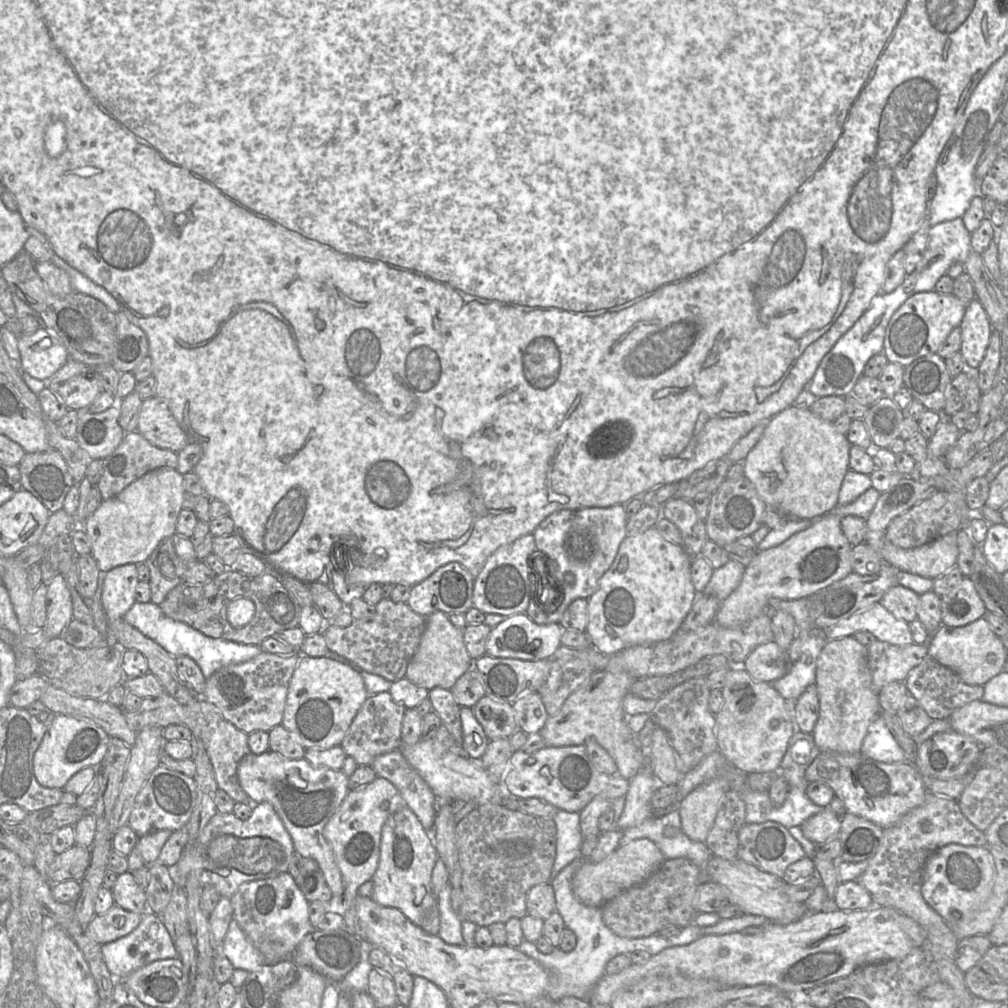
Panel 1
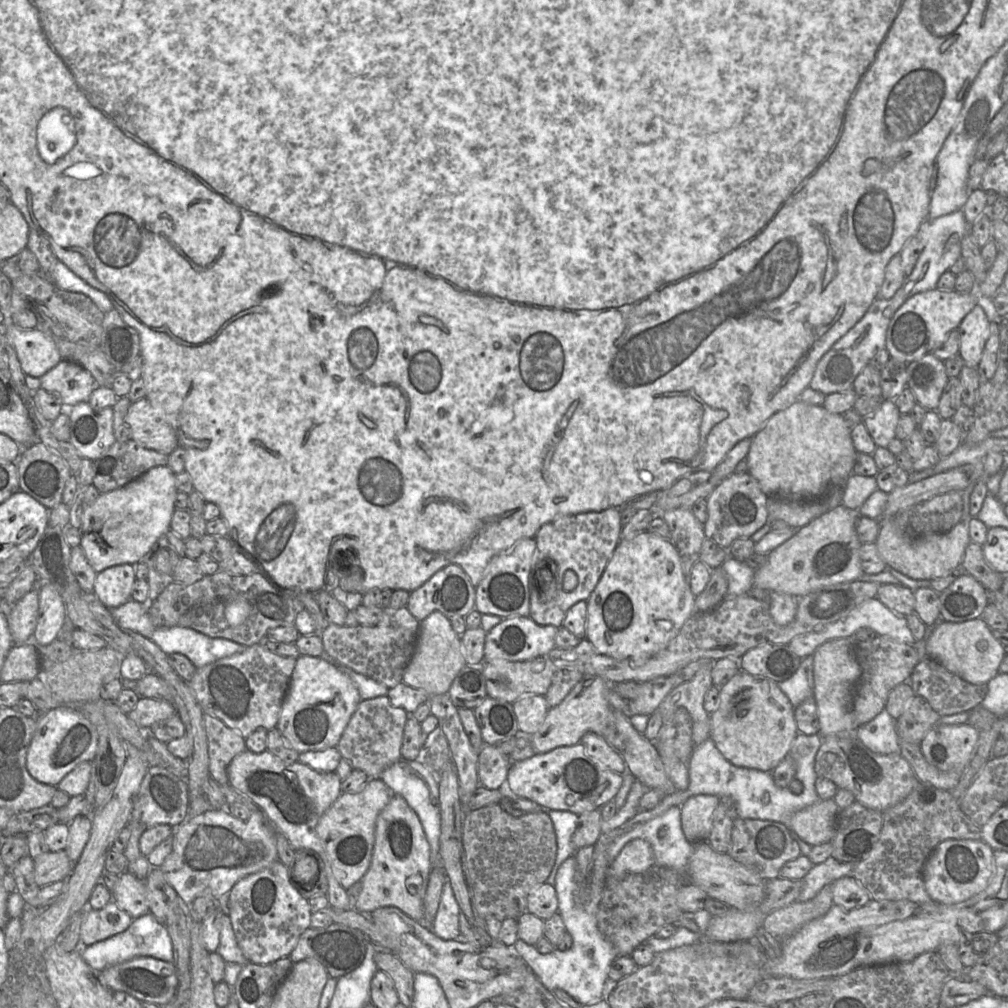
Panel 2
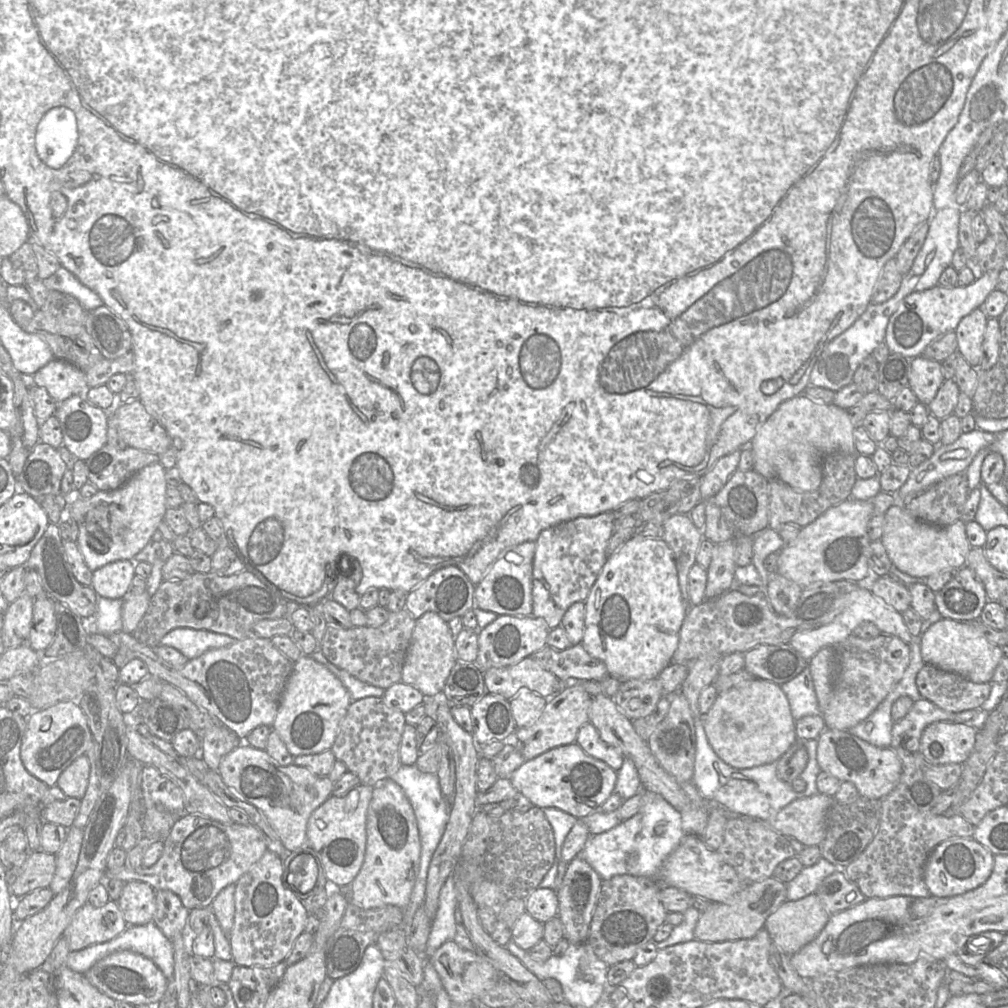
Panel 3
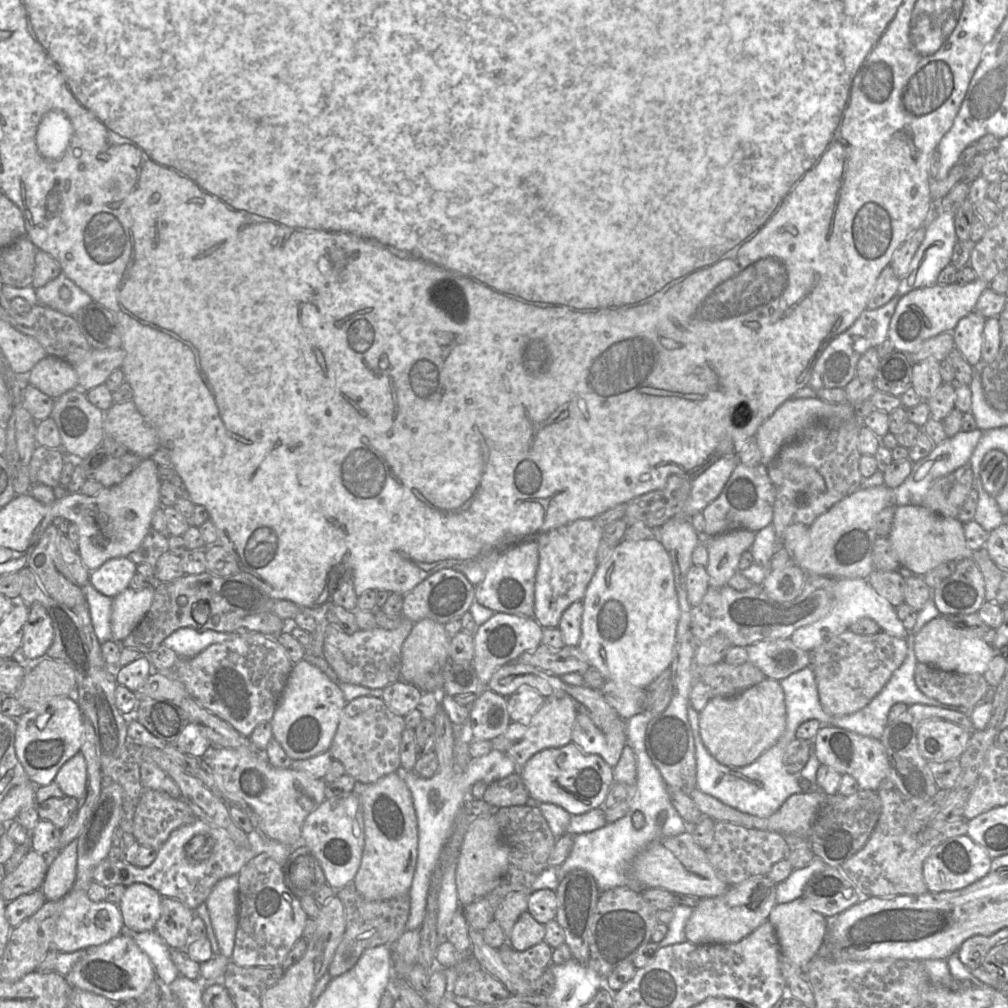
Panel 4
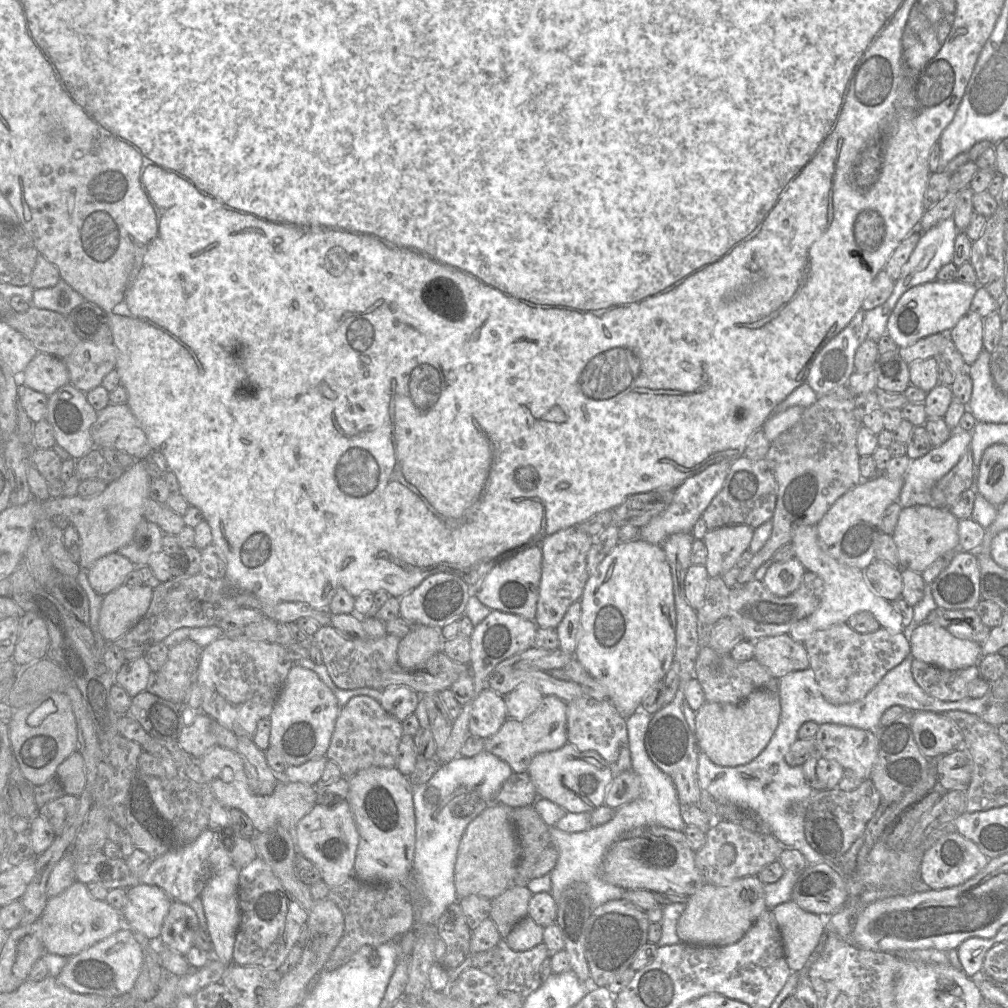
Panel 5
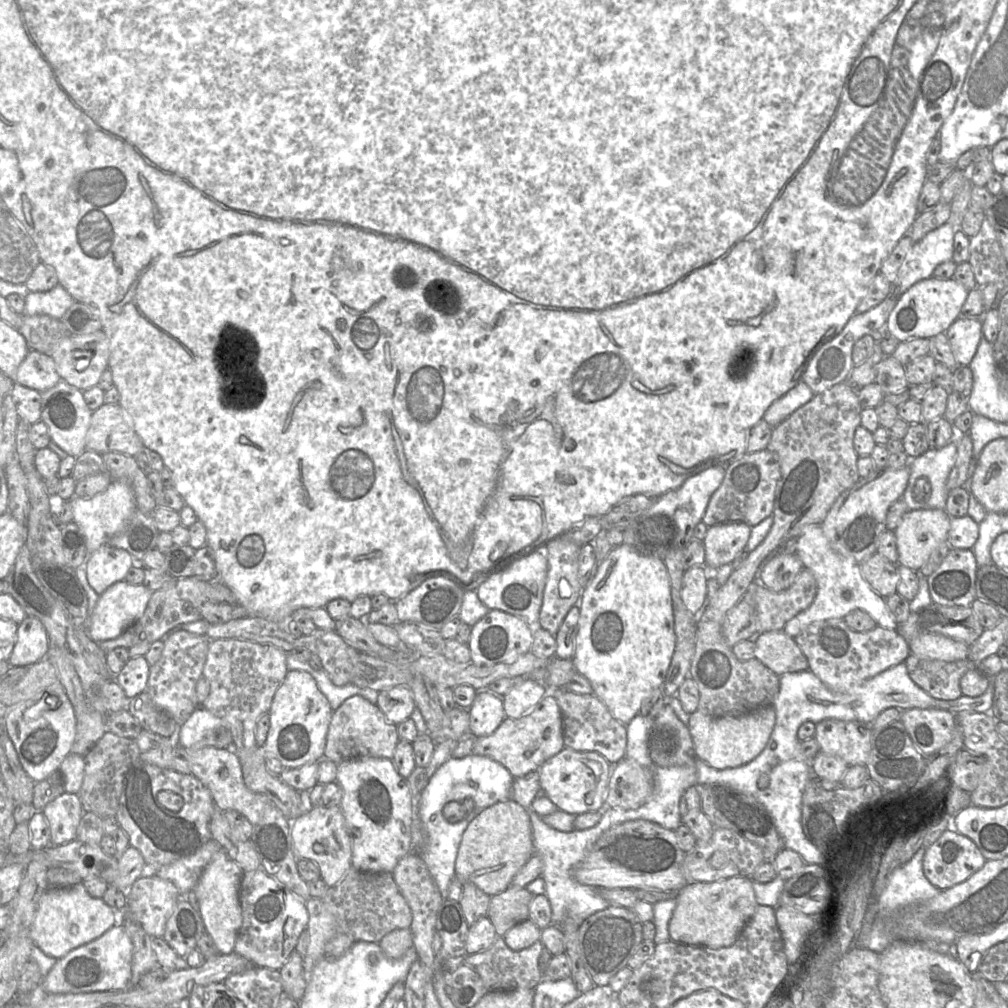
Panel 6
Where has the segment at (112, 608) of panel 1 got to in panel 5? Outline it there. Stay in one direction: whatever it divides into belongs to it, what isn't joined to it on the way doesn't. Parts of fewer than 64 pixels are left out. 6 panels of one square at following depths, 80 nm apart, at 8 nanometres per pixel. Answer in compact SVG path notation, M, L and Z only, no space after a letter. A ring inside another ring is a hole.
M112 552L97 559L86 572L92 589L105 596L125 584L127 575L135 568L128 558Z

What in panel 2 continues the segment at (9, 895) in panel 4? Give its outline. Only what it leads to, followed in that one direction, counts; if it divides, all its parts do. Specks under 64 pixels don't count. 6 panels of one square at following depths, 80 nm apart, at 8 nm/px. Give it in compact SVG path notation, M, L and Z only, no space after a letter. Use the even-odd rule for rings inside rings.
M65 850L45 852L34 858L33 862L34 878L40 887L58 881L66 881L74 868Z

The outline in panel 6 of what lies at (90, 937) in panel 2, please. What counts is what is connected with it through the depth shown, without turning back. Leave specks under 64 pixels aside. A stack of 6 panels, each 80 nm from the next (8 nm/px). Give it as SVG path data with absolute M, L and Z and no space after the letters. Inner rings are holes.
M82 882L70 887L48 888L38 901L28 934L46 955L58 960L72 950L101 937L114 925L123 926L125 916L126 912L117 915L102 898L91 897Z

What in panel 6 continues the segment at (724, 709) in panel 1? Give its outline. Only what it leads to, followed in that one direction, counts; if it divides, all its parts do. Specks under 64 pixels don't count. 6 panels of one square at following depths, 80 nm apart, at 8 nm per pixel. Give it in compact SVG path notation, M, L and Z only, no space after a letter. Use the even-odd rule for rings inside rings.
M772 704L742 715L714 717L696 710L690 715L688 729L693 741L693 755L711 767L723 770L749 763L765 748L776 721Z

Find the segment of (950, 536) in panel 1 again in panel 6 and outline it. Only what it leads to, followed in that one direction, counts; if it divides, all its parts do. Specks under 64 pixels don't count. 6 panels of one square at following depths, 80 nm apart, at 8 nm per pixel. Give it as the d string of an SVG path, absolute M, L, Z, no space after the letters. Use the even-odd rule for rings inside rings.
M940 509L908 510L894 530L898 550L898 564L919 571L931 553L942 543L947 542L951 516Z

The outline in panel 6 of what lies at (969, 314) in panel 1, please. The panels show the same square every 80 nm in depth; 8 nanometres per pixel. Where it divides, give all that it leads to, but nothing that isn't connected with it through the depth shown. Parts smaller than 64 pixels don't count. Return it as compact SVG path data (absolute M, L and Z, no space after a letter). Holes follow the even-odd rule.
M958 318L944 333L958 365L969 366L982 338L981 318Z

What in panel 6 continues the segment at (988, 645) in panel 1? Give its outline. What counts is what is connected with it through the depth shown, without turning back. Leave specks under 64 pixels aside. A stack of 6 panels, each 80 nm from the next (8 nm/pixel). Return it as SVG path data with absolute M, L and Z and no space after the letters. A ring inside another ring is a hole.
M938 633L922 634L910 641L909 647L920 658L947 662L969 658L969 645Z

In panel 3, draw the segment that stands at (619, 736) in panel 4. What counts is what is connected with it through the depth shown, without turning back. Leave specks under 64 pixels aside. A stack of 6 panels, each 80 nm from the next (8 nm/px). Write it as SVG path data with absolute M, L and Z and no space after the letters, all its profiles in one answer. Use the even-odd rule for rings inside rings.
M591 722L580 727L577 733L576 743L585 753L605 762L613 770L618 771L621 768L624 760L622 752L605 743Z

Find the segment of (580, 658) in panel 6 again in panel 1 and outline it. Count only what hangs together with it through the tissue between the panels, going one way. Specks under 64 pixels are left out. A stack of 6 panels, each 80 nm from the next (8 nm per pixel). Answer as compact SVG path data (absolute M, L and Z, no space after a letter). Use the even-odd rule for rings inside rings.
M655 527L627 535L620 544L612 565L601 577L598 588L587 599L586 633L590 644L605 655L613 655L630 647L671 638L681 627L696 598L691 579L692 561L681 545L666 540Z

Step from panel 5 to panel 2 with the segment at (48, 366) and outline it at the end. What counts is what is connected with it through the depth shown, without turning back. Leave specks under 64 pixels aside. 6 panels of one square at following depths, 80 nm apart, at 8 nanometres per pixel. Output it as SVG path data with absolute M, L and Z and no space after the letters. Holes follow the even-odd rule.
M61 360L40 378L41 387L59 397L67 408L88 402L97 383L93 375L80 364Z

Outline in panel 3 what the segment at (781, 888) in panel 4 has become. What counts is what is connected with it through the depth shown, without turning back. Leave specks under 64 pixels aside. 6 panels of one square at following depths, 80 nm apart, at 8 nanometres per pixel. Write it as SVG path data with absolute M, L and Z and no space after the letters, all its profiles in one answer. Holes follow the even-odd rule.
M824 858L811 867L803 867L801 872L787 887L787 901L797 901L808 895L816 893L822 881L836 871L844 871L845 867L837 867Z

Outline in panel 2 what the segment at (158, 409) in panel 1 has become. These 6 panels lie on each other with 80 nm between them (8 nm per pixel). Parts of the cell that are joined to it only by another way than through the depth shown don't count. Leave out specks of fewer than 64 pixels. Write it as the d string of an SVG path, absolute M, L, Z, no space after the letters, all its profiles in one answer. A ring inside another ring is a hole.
M146 397L131 403L126 422L130 439L145 448L169 455L178 446L172 426Z

